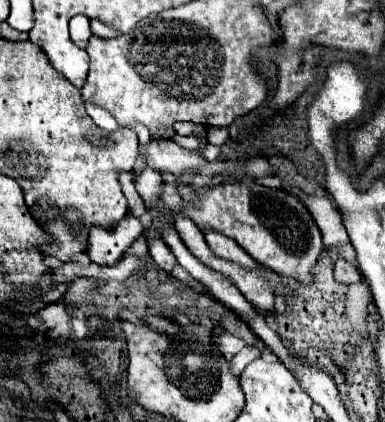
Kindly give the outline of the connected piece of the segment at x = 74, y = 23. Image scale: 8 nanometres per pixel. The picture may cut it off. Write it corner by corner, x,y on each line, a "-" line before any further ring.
73,16
69,20
69,32
71,32
71,40
79,46
79,48
85,48
87,46
87,40
91,36
91,30
89,30
89,18
85,16

